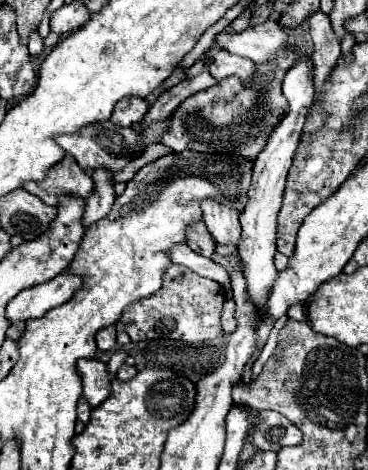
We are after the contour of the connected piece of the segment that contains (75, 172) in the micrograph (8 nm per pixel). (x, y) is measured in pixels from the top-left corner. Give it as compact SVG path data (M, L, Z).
M64 154L62 162L58 162L54 170L48 170L42 182L26 182L22 188L38 196L42 202L56 206L60 194L72 194L86 200L94 190L94 182L70 154Z

